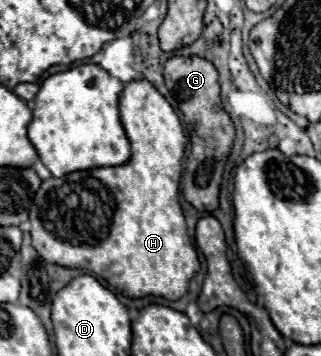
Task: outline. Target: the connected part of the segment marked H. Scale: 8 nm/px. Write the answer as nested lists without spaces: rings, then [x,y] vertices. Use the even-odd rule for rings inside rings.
[[[148,79],[124,83],[118,109],[124,131],[132,145],[130,161],[118,167],[74,171],[60,179],[50,177],[42,181],[42,187],[38,189],[30,209],[32,245],[44,261],[64,267],[80,267],[88,273],[94,273],[126,297],[152,295],[176,301],[188,291],[188,281],[200,269],[198,255],[188,239],[184,215],[178,203],[186,135],[170,103]]]

